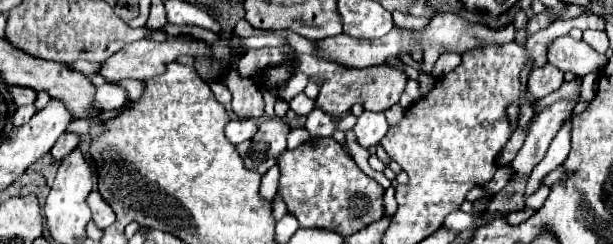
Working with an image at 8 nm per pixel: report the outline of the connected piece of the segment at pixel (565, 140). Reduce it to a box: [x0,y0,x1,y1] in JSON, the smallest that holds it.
[525,120,571,198]

